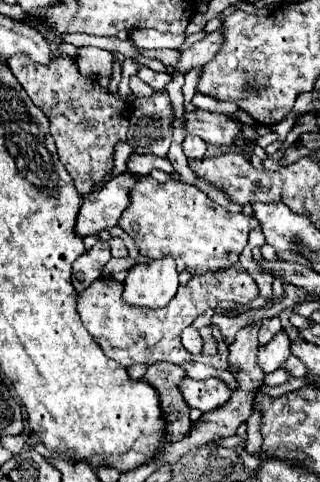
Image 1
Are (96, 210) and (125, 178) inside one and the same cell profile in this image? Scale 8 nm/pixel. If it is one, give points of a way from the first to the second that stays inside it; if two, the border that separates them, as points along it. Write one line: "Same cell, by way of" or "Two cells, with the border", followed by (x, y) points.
Same cell, by way of (113, 191)

